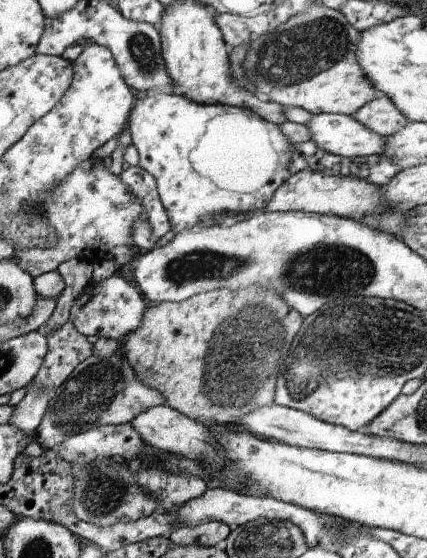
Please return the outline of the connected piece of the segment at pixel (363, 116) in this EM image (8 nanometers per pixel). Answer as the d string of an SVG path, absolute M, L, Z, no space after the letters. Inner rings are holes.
M378 95L372 102L365 103L352 116L373 132L387 137L410 123L393 101L384 95Z

